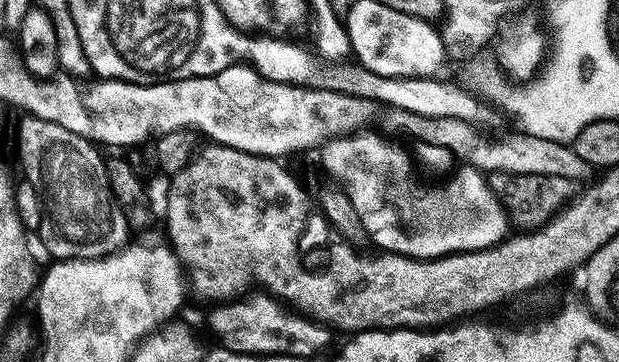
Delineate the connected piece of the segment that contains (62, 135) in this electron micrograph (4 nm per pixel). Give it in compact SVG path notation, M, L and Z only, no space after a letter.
M29 116L23 117L18 126L18 158L22 161L25 181L31 182L42 198L42 225L40 235L51 259L67 258L106 258L116 254L127 245L128 229L125 214L114 198L110 187L107 159L102 158L103 151L84 136L76 136L76 132L68 132L68 128L60 128L60 124L52 124L48 120L40 120Z

